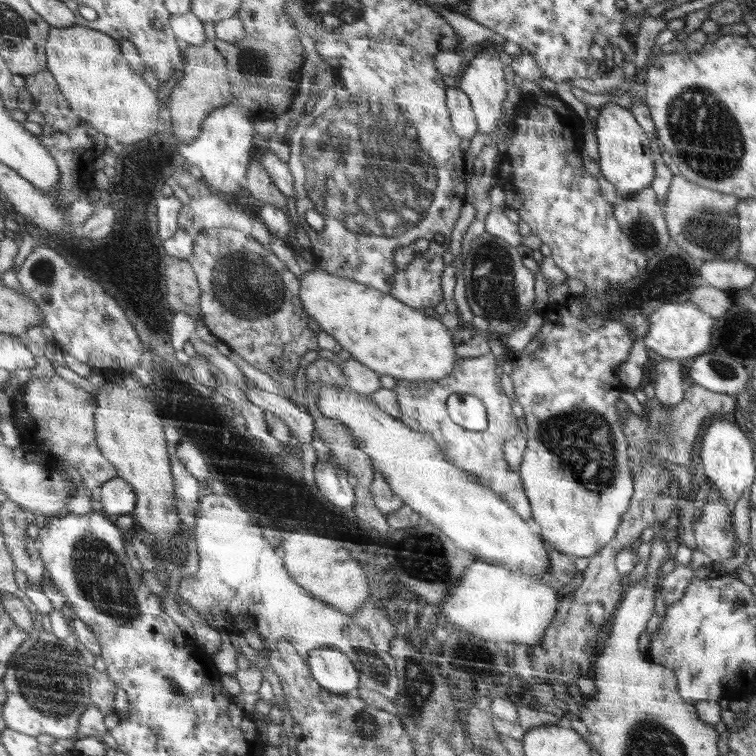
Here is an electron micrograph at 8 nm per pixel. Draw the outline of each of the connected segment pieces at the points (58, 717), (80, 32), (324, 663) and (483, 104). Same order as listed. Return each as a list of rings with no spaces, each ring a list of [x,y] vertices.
[[[42,631],[39,636],[32,638],[31,640],[26,641],[24,646],[20,648],[20,651],[13,657],[12,662],[10,663],[9,671],[5,676],[5,685],[7,686],[9,697],[4,709],[4,716],[6,722],[9,724],[9,728],[12,730],[16,730],[18,732],[23,732],[24,734],[30,736],[40,736],[40,734],[49,734],[57,739],[69,739],[74,734],[78,734],[79,726],[82,716],[84,716],[84,712],[88,710],[88,707],[93,704],[93,692],[92,685],[90,684],[90,672],[92,672],[92,666],[86,662],[86,658],[84,658],[84,652],[76,646],[76,638],[74,638],[74,644],[72,642],[68,642],[67,640],[60,639],[53,634],[53,631]]]
[[[81,25],[54,27],[47,55],[49,71],[57,78],[73,111],[125,146],[158,133],[162,105],[159,94],[152,90],[140,73],[130,68],[119,41],[109,33]]]
[[[316,648],[308,654],[310,672],[322,689],[333,693],[350,693],[358,688],[358,668],[350,657],[337,648]]]
[[[483,44],[482,52],[478,53],[468,68],[466,68],[465,74],[462,74],[460,78],[460,89],[468,96],[470,100],[475,119],[477,120],[478,131],[482,135],[488,135],[496,128],[496,118],[500,116],[502,112],[502,100],[506,98],[506,82],[504,82],[504,66],[502,62],[498,60],[498,52],[494,46]]]

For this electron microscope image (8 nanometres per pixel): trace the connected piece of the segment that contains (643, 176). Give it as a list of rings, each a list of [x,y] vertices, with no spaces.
[[[608,102],[598,112],[595,134],[600,151],[600,171],[615,186],[619,199],[628,198],[652,186],[657,166],[651,153],[653,144],[646,136],[645,129],[638,124],[633,113],[617,103]]]

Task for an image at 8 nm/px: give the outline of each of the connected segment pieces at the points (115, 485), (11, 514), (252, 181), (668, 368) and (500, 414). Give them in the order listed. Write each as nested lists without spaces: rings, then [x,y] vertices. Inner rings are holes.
[[[118,477],[104,484],[104,506],[108,514],[134,514],[138,505],[135,486],[125,478]]]
[[[6,500],[2,503],[2,533],[6,545],[16,561],[16,567],[23,571],[34,586],[42,586],[42,580],[48,578],[48,567],[37,548],[37,540],[30,538],[28,528],[35,518],[18,502]]]
[[[257,157],[252,159],[249,167],[249,176],[246,176],[247,184],[245,188],[251,194],[251,199],[256,198],[261,204],[274,204],[276,208],[281,208],[288,212],[287,196],[280,192],[280,189],[271,182],[270,176],[266,173],[262,162],[256,162]]]
[[[662,359],[655,365],[653,387],[655,396],[667,407],[667,410],[678,404],[686,390],[686,383],[682,379],[682,363],[680,359]]]
[[[491,352],[476,358],[456,358],[456,368],[438,380],[395,379],[393,389],[397,394],[400,409],[398,418],[402,424],[433,437],[447,460],[481,480],[488,488],[492,488],[498,497],[509,502],[518,516],[525,520],[530,518],[529,498],[528,494],[524,494],[523,480],[520,480],[518,472],[508,470],[502,452],[502,444],[510,438],[516,438],[516,434],[520,434],[520,428],[516,422],[516,415],[510,410],[510,400],[502,392],[500,376],[496,374],[496,360]],[[456,393],[471,394],[482,400],[488,415],[487,427],[484,430],[466,430],[458,424],[452,424],[452,420],[446,414],[446,401],[451,394]]]

